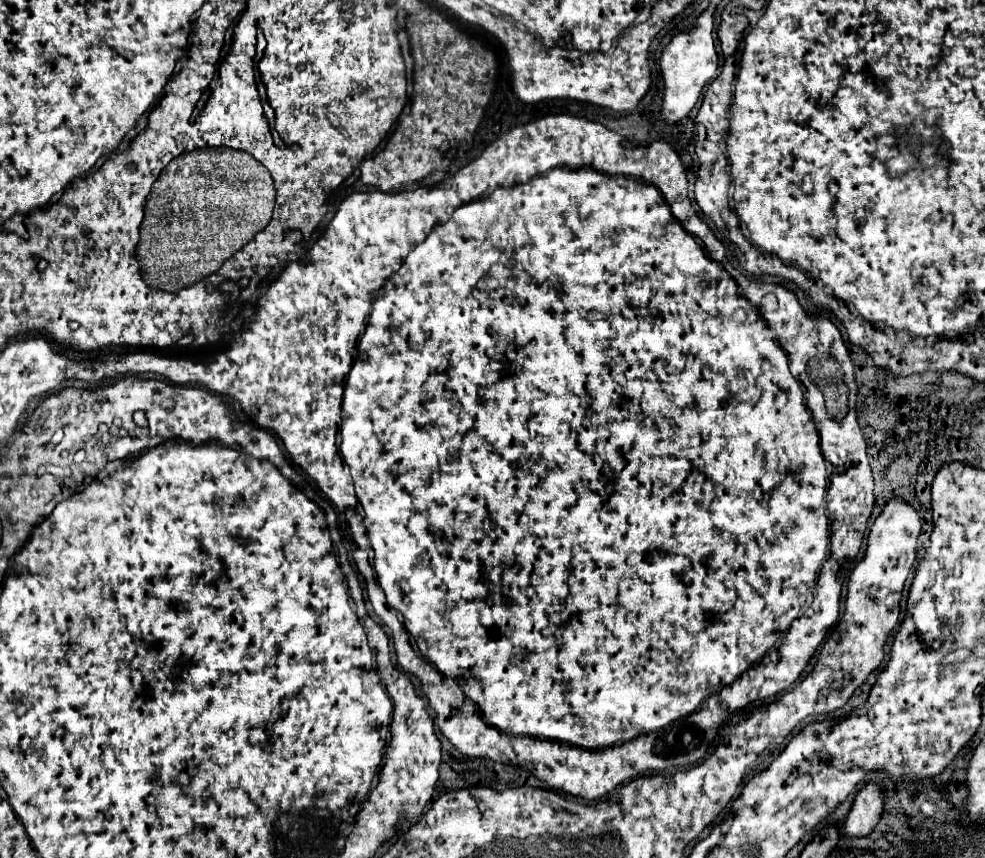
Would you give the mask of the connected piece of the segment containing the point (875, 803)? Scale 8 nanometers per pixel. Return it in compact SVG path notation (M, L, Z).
M866 785L854 799L848 817L844 819L840 833L844 839L858 839L868 835L882 813L882 793L878 785Z

